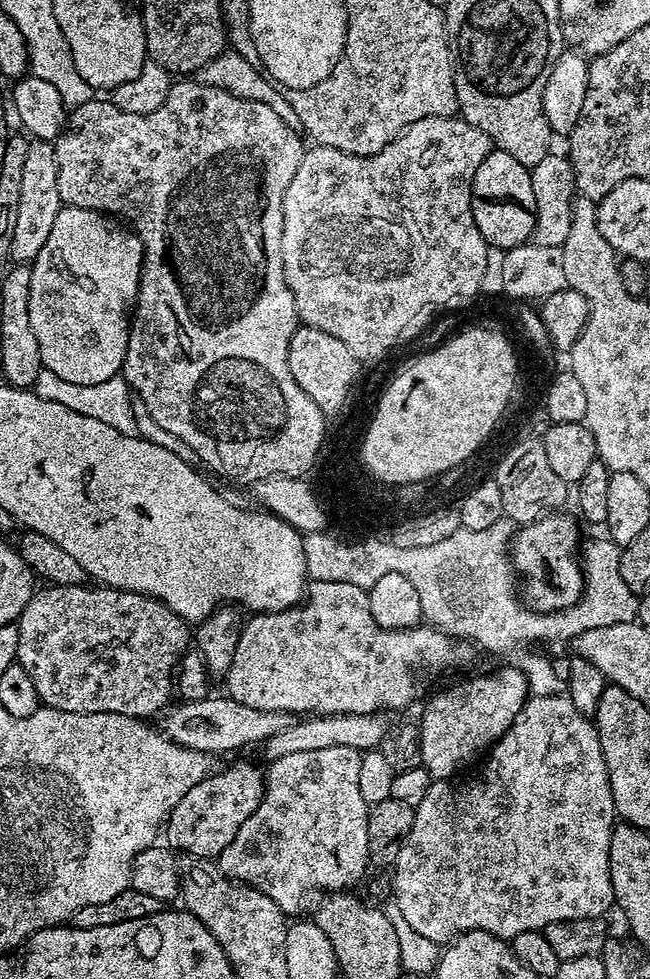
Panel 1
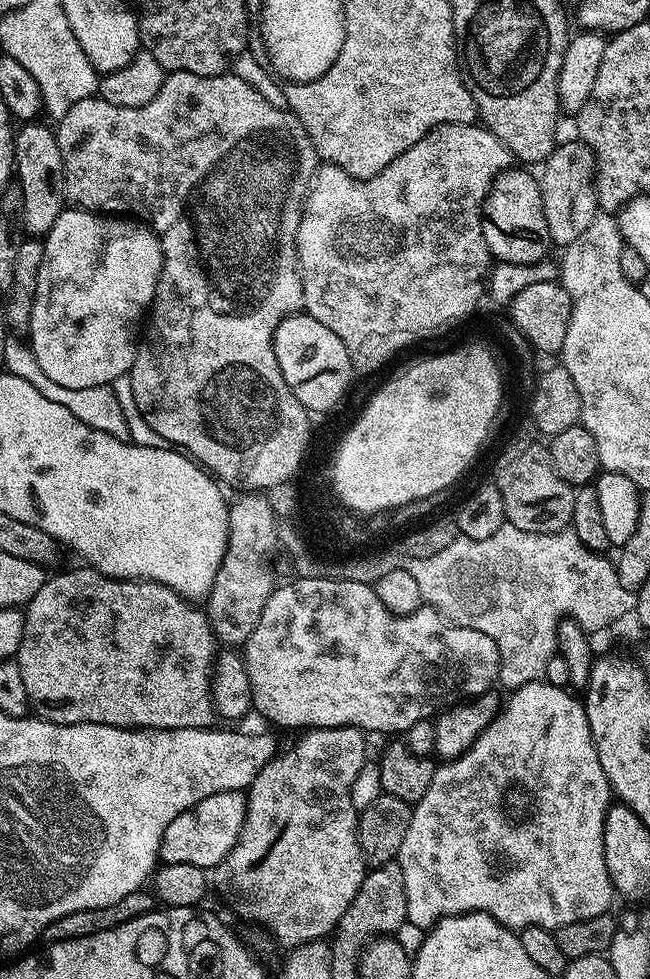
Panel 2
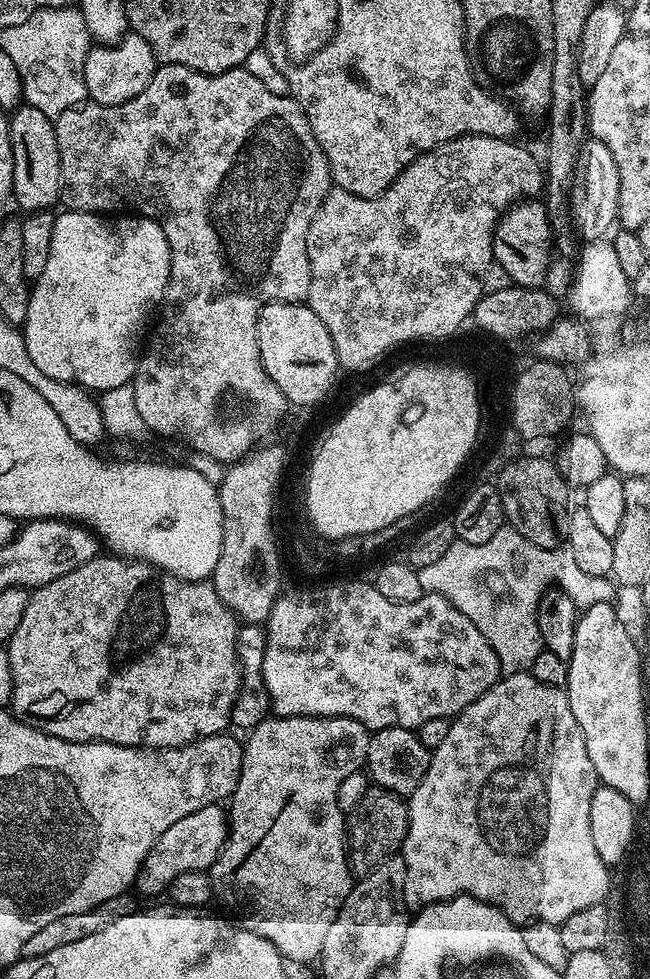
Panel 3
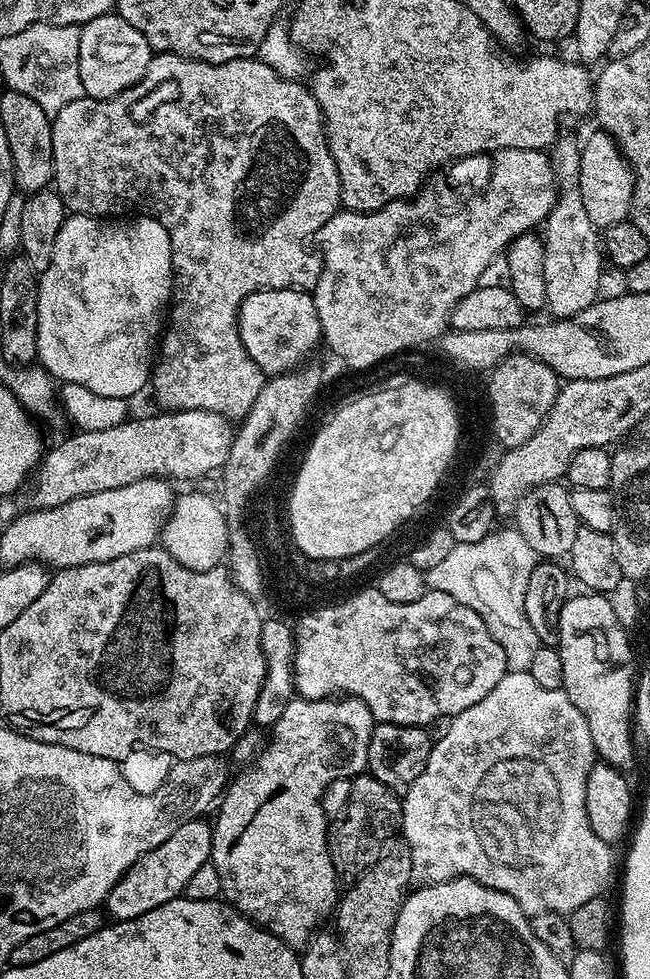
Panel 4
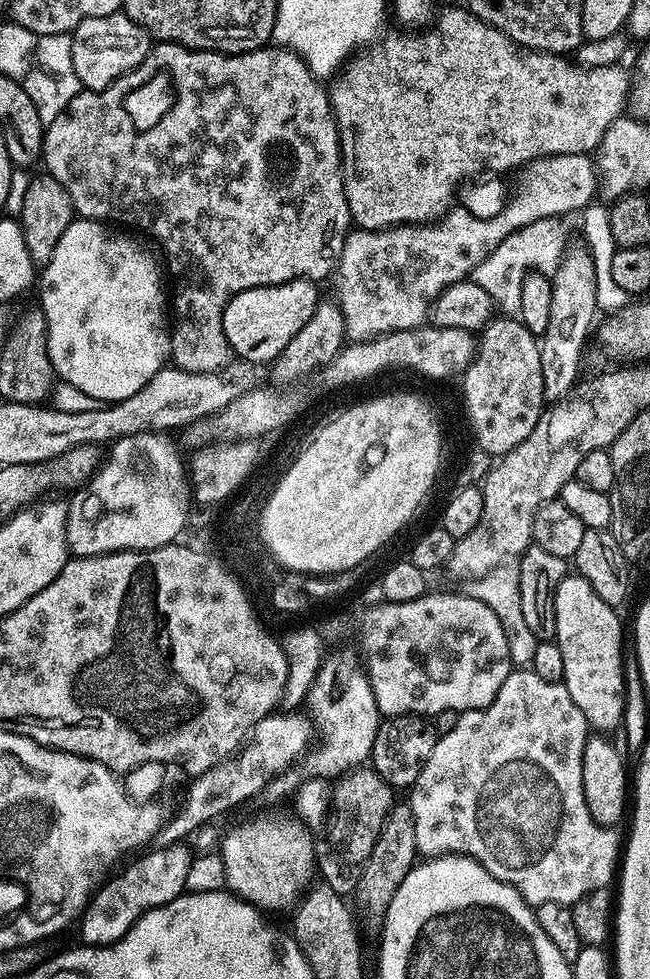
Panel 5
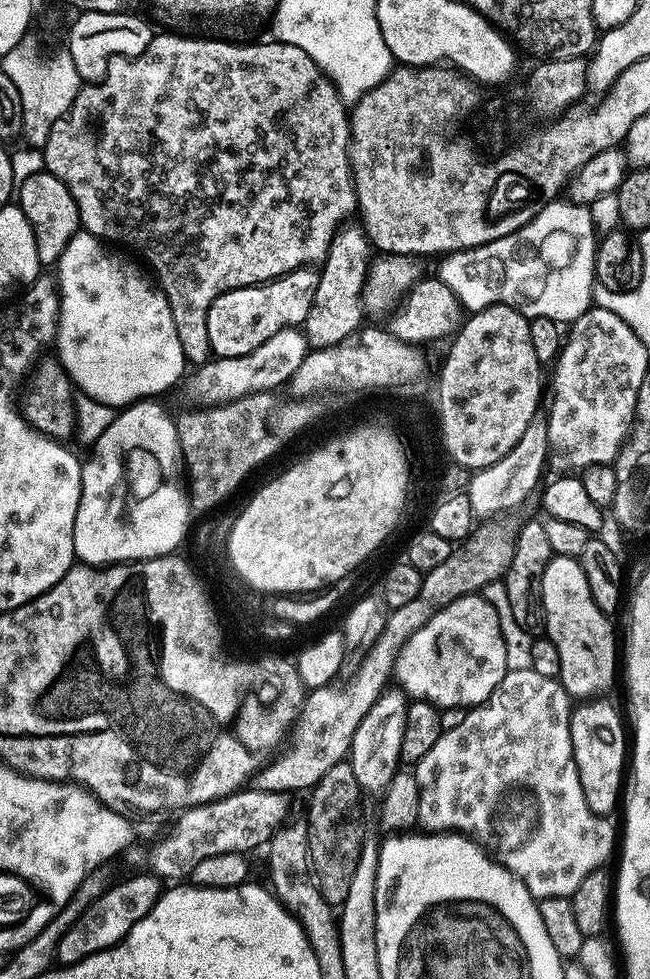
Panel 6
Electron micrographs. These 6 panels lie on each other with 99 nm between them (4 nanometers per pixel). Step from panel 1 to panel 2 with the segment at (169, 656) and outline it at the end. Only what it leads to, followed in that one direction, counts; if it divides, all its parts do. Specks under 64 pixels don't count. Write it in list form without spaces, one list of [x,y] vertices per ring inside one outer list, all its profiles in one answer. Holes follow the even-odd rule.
[[[79,566],[72,568],[69,572],[60,572],[57,576],[49,575],[44,581],[42,590],[34,594],[34,598],[28,601],[23,609],[24,613],[24,633],[20,648],[16,651],[14,657],[16,665],[22,670],[22,683],[26,685],[26,694],[28,695],[28,707],[41,720],[49,720],[55,724],[105,724],[106,726],[118,726],[119,728],[157,728],[158,730],[174,730],[175,728],[207,728],[214,720],[214,705],[212,702],[212,670],[216,663],[218,655],[218,641],[216,635],[212,632],[212,627],[208,621],[208,613],[203,607],[197,606],[193,601],[179,596],[170,586],[162,586],[162,582],[153,580],[115,580],[113,576],[102,574],[97,568]]]

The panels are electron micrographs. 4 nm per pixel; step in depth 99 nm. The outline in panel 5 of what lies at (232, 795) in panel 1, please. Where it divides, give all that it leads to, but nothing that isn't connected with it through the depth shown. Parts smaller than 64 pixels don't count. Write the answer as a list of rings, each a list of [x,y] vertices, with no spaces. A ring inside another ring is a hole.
[[[181,842],[168,847],[157,847],[141,860],[136,860],[118,873],[109,884],[101,883],[89,899],[79,921],[80,936],[85,945],[103,946],[122,939],[150,910],[169,902],[185,891],[187,874],[194,859],[194,852]]]

